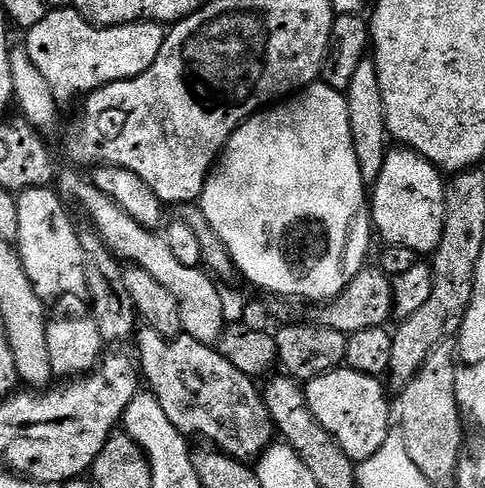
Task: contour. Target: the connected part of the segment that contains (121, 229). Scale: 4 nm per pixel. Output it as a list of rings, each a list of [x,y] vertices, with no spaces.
[[[72,170],[62,174],[58,178],[59,193],[65,199],[73,198],[88,213],[88,218],[92,221],[89,223],[117,258],[150,272],[150,276],[154,276],[154,280],[158,280],[162,288],[172,293],[174,300],[178,300],[184,325],[183,333],[188,338],[198,340],[203,346],[215,347],[224,334],[226,319],[224,319],[224,298],[220,295],[219,288],[212,283],[213,275],[205,272],[200,266],[186,268],[186,264],[180,263],[174,252],[170,252],[167,237],[161,236],[155,230],[148,230],[142,224],[138,224],[138,220],[126,216],[126,212],[122,212],[122,208],[118,208],[118,204],[114,204],[114,200],[110,200],[110,196],[103,194],[89,179],[87,182],[82,175],[75,174]]]

